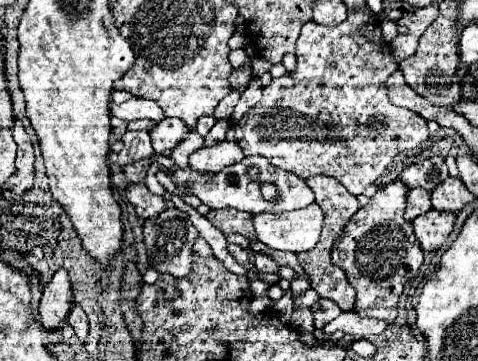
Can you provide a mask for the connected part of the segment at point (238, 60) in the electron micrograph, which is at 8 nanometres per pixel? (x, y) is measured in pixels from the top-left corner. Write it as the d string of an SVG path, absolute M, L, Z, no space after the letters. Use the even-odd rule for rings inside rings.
M244 49L232 50L229 53L229 61L234 68L241 67L245 63L251 63L252 57L249 57Z

